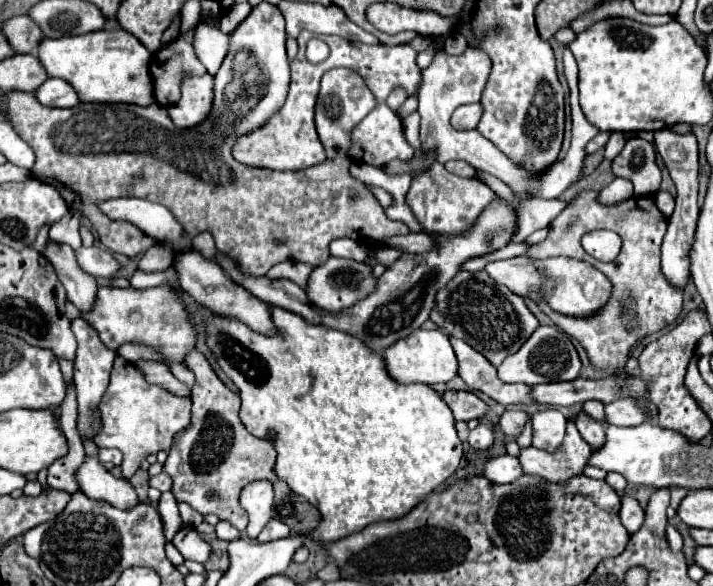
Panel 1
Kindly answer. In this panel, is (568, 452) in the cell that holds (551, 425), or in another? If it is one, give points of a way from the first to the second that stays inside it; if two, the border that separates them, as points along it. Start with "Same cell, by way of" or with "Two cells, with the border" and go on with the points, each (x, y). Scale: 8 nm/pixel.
Two cells, with the border (532, 446), (545, 451), (555, 451), (564, 441), (568, 420)

